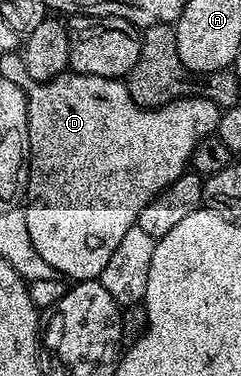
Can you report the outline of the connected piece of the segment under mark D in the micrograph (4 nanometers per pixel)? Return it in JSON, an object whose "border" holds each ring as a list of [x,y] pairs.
{"border":[[[66,74],[56,76],[53,80],[44,81],[41,89],[32,92],[29,98],[29,187],[27,189],[28,203],[24,205],[27,218],[27,234],[31,234],[31,242],[35,242],[35,250],[43,257],[43,262],[51,266],[62,277],[70,281],[96,280],[100,277],[103,266],[115,254],[115,246],[123,239],[123,234],[136,225],[139,214],[155,194],[159,194],[175,178],[179,178],[190,167],[195,146],[204,136],[216,133],[217,123],[221,117],[222,109],[216,104],[207,102],[198,96],[186,96],[183,100],[170,100],[162,108],[141,108],[133,101],[128,87],[120,79],[99,78],[98,76],[78,76]]]}

